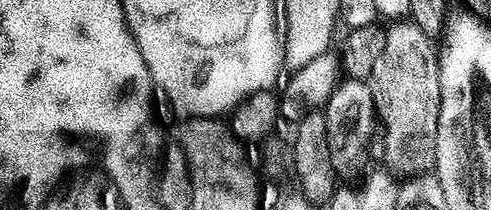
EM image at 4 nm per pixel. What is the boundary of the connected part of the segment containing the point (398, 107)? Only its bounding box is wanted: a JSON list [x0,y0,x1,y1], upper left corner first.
[369,19,441,175]

